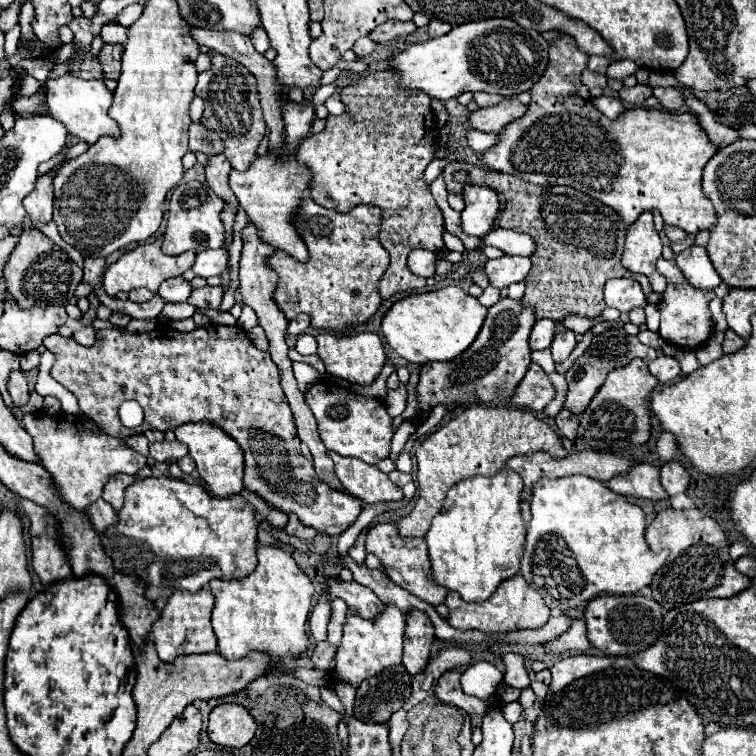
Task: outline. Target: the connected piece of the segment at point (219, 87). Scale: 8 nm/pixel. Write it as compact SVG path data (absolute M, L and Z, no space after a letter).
M210 52L208 56L212 60L212 66L206 72L198 74L198 84L196 84L196 94L206 104L204 116L200 122L202 126L206 126L208 130L214 130L222 138L224 156L228 158L232 168L238 172L244 172L258 158L256 150L260 140L266 134L266 122L262 118L256 78L248 72L246 66L238 64L232 58L226 58L218 52Z

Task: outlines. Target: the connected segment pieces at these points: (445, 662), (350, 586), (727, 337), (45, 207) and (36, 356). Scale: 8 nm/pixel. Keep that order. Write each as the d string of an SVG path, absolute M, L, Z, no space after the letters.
M446 648L440 650L428 664L428 668L424 670L426 674L434 674L436 678L442 676L446 670L460 666L460 664L468 664L470 662L470 654L464 648Z
M336 578L330 580L330 598L342 598L354 614L366 620L376 620L384 612L382 600L366 586L358 582L340 582Z
M728 328L726 334L724 334L724 342L722 342L722 350L724 350L724 354L732 354L732 352L740 350L742 346L744 346L744 340L742 340L736 332L732 332L732 330Z
M52 172L38 176L36 188L24 198L24 208L26 214L34 224L46 224L52 220L52 204L54 204L54 194L52 194Z
M38 350L26 352L26 354L22 356L22 360L20 360L22 370L32 370L32 368L36 368L38 364L40 364L40 352L38 352Z

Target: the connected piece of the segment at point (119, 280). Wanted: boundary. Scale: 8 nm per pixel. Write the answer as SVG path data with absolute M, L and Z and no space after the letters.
M158 242L140 244L134 250L126 252L122 258L118 258L112 266L108 266L108 270L104 274L104 280L102 280L102 286L104 286L108 296L116 296L118 292L130 292L130 290L140 288L140 286L148 288L150 292L156 292L160 282L164 282L168 278L182 276L192 266L194 258L196 258L194 252L184 252L180 256L166 256L166 254L162 254Z

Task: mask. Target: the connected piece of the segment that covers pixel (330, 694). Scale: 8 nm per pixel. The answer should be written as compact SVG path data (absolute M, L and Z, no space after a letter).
M329 685L321 687L321 698L332 709L336 710L342 716L344 715L344 707L342 706L342 703L340 702L333 687Z

